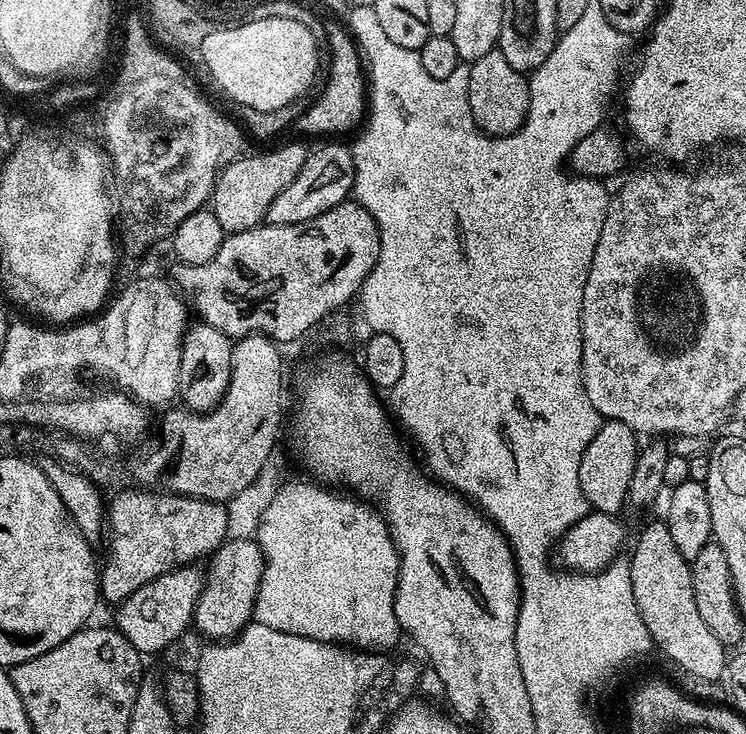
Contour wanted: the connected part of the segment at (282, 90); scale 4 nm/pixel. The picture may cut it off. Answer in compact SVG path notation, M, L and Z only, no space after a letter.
M266 18L265 21L250 22L248 25L242 25L239 22L233 23L233 28L222 28L216 26L212 33L206 35L206 40L201 42L198 52L204 55L204 64L208 67L210 75L216 79L216 84L229 96L230 99L236 100L239 106L254 106L254 110L278 110L290 102L294 102L298 97L305 95L313 87L313 80L316 74L316 52L318 41L310 34L310 30L302 26L299 22L289 20L289 18Z

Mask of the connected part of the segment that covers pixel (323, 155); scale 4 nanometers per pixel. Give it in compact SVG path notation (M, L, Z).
M324 142L321 148L312 148L304 159L304 165L294 180L270 202L267 223L270 224L297 224L312 220L318 214L338 206L343 200L353 195L354 162L352 149L347 143Z

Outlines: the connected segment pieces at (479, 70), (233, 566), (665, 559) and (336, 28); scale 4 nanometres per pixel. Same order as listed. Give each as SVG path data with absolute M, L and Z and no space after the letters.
M499 47L492 48L490 54L482 54L482 58L471 61L468 101L472 121L481 132L493 138L510 136L519 132L524 121L528 119L528 107L532 101L529 77L514 70L514 66L506 62L506 54L502 54Z
M229 539L220 545L210 557L206 568L206 583L200 601L196 603L194 620L208 620L208 626L222 626L222 642L235 636L245 624L252 620L252 604L256 601L256 591L260 585L260 575L264 572L264 554L255 539Z
M667 523L648 524L641 530L636 549L630 555L630 582L634 586L634 602L638 602L642 622L646 622L646 630L650 630L653 645L657 649L661 648L686 675L696 680L719 681L726 671L730 656L724 653L727 652L725 644L714 638L714 630L710 630L710 626L702 622L702 614L698 614L698 602L694 602L691 563L678 554L678 546L674 546L674 538L670 538Z
M329 19L325 26L328 35L326 46L332 55L328 81L324 88L319 89L312 105L296 119L294 125L295 131L300 131L304 136L336 138L339 137L336 136L339 132L350 131L366 116L366 68L362 63L362 53L347 27L341 21L340 24L336 21L339 19L332 19L334 20Z

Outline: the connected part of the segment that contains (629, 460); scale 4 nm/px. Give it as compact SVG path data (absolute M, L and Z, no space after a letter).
M604 420L598 434L586 446L586 454L582 454L582 466L578 466L578 482L582 486L582 494L586 494L589 505L597 512L619 513L619 508L626 504L628 487L634 474L638 453L637 433L632 431L626 422Z

